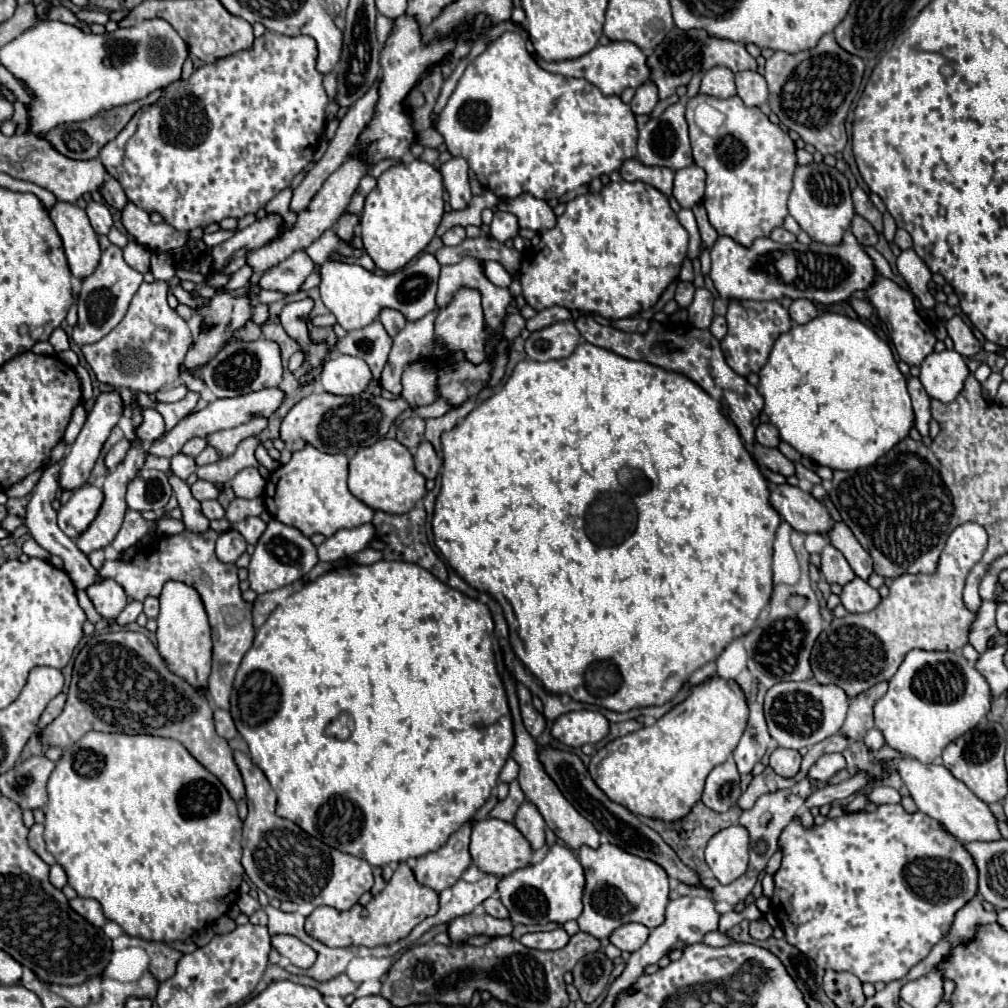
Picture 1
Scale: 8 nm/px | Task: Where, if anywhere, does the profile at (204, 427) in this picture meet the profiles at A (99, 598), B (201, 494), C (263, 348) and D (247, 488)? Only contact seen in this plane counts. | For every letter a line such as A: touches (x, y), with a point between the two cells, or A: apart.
A: apart
B: apart
C: touches (248, 392)
D: apart

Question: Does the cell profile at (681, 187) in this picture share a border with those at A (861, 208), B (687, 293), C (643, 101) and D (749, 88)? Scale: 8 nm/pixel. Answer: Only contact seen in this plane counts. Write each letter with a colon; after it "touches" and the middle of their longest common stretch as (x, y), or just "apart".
A: apart
B: apart
C: apart
D: apart

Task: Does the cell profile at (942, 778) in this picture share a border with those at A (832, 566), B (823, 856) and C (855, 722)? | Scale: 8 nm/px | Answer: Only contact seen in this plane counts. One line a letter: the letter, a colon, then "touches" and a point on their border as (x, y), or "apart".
A: apart
B: touches (941, 824)
C: apart

